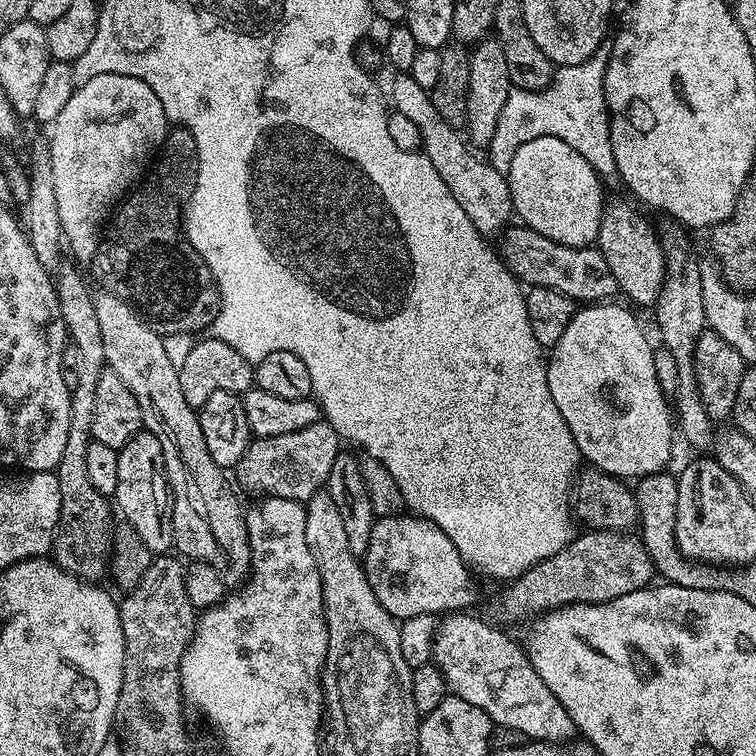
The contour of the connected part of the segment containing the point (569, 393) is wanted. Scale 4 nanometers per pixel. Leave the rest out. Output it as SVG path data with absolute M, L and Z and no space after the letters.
M592 302L587 306L581 307L570 318L566 330L562 330L562 338L551 349L550 359L548 360L548 385L550 386L550 398L554 398L554 406L558 406L558 414L566 418L566 426L570 426L570 434L574 434L574 442L578 446L581 457L591 467L596 468L599 472L605 472L611 476L621 478L639 478L649 476L655 472L663 472L669 466L672 460L672 432L674 436L674 412L670 407L669 397L659 385L658 377L655 374L655 356L654 345L648 341L648 336L644 333L642 325L636 321L636 316L631 312L631 307L623 308L617 302Z

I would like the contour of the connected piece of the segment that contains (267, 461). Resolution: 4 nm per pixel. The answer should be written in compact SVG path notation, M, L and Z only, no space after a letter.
M322 418L314 422L314 426L306 426L306 430L298 430L294 434L253 439L236 463L234 480L240 488L242 486L248 492L260 492L261 497L277 496L306 502L327 485L330 466L334 466L334 458L338 458L341 451L340 436L334 426L330 426Z

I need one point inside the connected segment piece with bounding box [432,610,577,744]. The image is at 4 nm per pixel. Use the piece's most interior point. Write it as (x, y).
(482, 665)

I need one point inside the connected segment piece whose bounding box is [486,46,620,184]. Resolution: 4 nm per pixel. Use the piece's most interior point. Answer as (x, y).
(573, 107)

